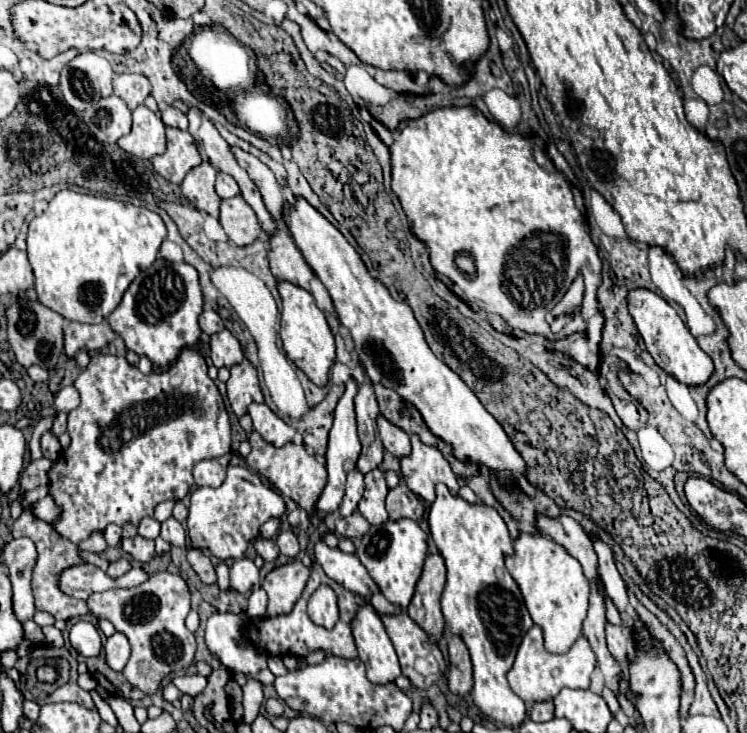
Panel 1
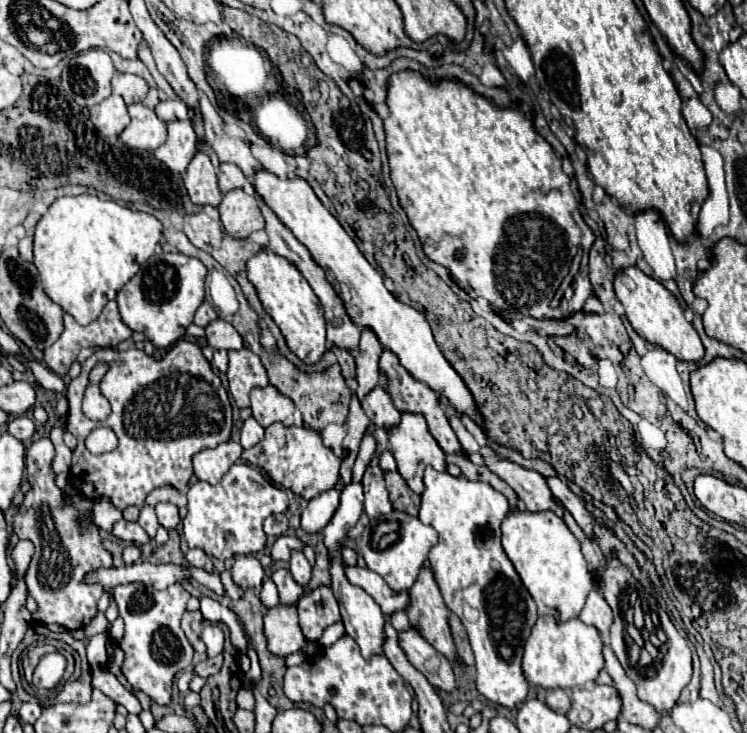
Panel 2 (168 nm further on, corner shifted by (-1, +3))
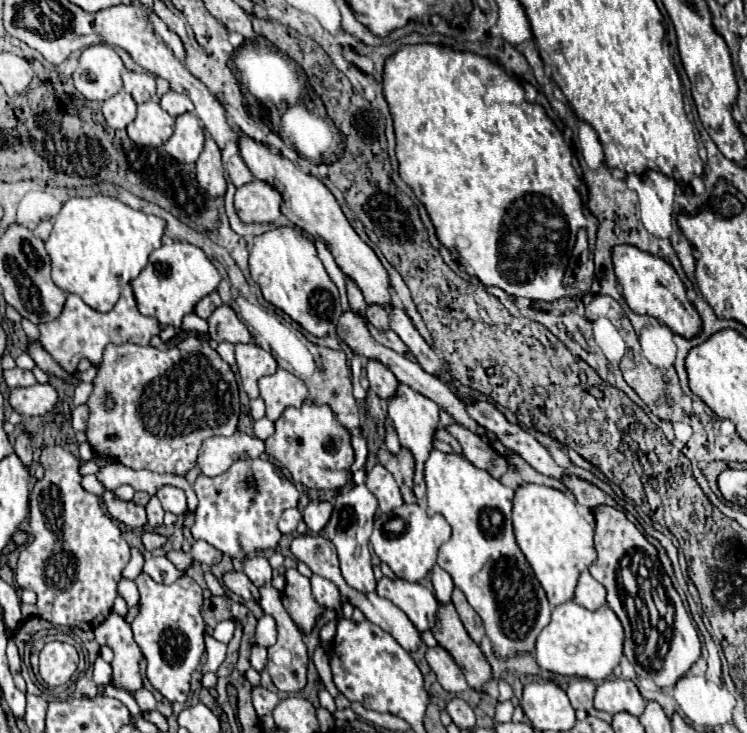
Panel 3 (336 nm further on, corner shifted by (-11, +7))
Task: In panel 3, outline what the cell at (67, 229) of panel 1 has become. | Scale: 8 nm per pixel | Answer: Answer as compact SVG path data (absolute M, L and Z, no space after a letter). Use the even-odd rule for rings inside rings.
M102 194L90 198L70 198L64 202L62 210L54 216L54 230L46 240L46 252L50 254L52 260L52 280L58 288L80 296L90 308L98 312L110 312L124 284L134 280L140 274L140 270L148 264L150 252L160 248L164 228L166 228L166 220L144 214L140 210L132 210L120 200Z

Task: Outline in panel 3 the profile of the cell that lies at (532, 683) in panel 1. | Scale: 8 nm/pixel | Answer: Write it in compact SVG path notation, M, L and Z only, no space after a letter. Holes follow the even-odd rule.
M564 602L552 610L550 624L540 632L534 658L542 670L602 682L618 666L622 658L622 642L622 624L610 608L590 612L586 608L580 608L576 602Z

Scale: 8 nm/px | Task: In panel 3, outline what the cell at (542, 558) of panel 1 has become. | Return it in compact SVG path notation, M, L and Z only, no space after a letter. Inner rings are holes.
M518 486L514 496L512 524L516 542L526 560L530 562L538 582L542 584L550 606L558 606L572 600L580 572L588 570L596 562L594 530L580 516L576 500L548 486Z

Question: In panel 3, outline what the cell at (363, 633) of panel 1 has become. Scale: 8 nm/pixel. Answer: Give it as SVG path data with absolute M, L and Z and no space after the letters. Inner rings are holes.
M366 484L354 486L350 492L340 494L334 500L334 512L330 522L324 528L324 534L330 538L330 542L338 550L340 558L340 570L350 588L356 588L358 592L374 592L376 580L370 564L370 550L368 550L368 538L374 524L374 512L378 510L376 496L366 488Z

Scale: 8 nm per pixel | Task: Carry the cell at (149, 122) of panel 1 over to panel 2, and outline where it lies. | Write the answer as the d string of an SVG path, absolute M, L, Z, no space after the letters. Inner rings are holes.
M132 104L128 106L130 124L120 134L120 140L138 150L156 150L166 142L166 124L158 120L154 110L146 108L144 104Z

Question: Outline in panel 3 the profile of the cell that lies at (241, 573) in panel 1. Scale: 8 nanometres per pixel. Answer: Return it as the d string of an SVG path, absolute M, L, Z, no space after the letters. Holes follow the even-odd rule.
M252 556L244 560L244 574L252 580L256 586L264 586L272 580L272 566L268 558L264 556Z

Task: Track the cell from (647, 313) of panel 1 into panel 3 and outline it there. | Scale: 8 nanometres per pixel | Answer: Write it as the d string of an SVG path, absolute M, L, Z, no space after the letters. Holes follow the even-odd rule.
M616 246L612 250L612 262L614 262L614 272L618 278L618 284L622 286L622 296L626 304L630 306L632 312L644 316L656 318L660 324L668 326L674 334L680 334L686 340L698 338L702 332L702 320L694 306L686 298L686 288L682 280L678 278L676 270L664 262L662 258L656 258L648 252L638 250L636 246Z

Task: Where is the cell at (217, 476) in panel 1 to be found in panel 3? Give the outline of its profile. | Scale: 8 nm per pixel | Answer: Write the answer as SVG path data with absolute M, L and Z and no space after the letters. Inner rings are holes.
M244 432L232 436L214 436L202 442L198 454L198 468L206 476L224 474L236 460L250 460L264 454L264 442Z

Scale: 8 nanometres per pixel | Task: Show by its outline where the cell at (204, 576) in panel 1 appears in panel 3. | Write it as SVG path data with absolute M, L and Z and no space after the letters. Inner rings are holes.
M202 540L194 544L190 554L192 554L192 558L196 562L202 562L202 564L218 564L218 560L220 560L220 552L214 546L210 546L210 544L202 542Z

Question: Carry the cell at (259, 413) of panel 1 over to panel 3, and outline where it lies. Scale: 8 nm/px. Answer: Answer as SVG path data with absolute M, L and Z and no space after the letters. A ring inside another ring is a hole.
M278 368L276 374L264 376L260 382L260 398L266 402L266 418L276 422L288 406L300 408L308 398L308 390L300 378Z

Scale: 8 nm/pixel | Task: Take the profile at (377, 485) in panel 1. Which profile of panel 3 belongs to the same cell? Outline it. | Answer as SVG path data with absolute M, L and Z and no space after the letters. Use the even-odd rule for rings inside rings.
M376 464L368 472L366 486L378 498L378 504L380 504L382 512L392 512L392 508L398 508L402 504L402 496L400 496L398 484L396 484L392 474L382 464Z

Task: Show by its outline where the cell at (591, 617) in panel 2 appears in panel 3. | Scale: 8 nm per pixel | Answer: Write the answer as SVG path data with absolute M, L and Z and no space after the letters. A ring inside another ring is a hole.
M582 572L580 580L578 580L578 588L576 588L576 594L574 594L574 602L588 608L588 610L596 610L596 608L604 608L608 606L606 602L606 588L596 582L590 572Z

